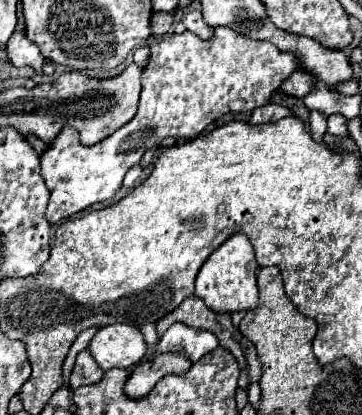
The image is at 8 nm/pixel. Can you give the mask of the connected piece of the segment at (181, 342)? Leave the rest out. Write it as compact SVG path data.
M174 322L166 334L156 344L154 352L148 358L156 358L158 354L184 354L192 362L198 362L204 354L212 352L218 346L218 338L212 332L202 332L192 326L184 326L182 322Z

